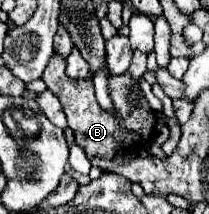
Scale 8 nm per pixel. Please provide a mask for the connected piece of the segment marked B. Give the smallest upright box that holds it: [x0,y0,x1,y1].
[42,55,158,159]

